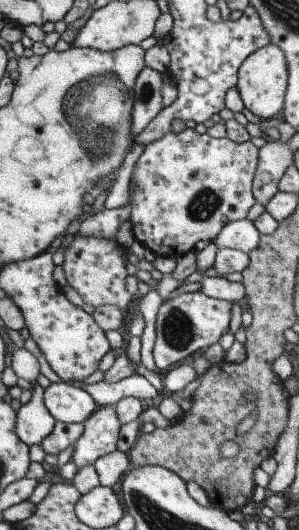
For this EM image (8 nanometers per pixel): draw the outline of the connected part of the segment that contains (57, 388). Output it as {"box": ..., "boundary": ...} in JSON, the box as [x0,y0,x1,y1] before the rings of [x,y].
{"box":[44,383,98,424],"boundary":[[[67,383],[49,385],[44,390],[44,404],[64,424],[82,424],[98,408],[89,393]]]}

